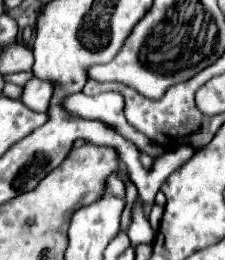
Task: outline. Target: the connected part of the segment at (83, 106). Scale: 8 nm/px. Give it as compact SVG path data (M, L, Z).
M106 92L98 96L86 96L86 94L72 94L64 100L64 106L68 112L74 112L88 120L100 120L104 124L114 126L116 132L122 136L128 136L138 148L142 148L150 158L160 158L166 154L166 150L150 144L146 136L142 136L136 128L130 128L130 124L124 118L124 96L120 92Z

